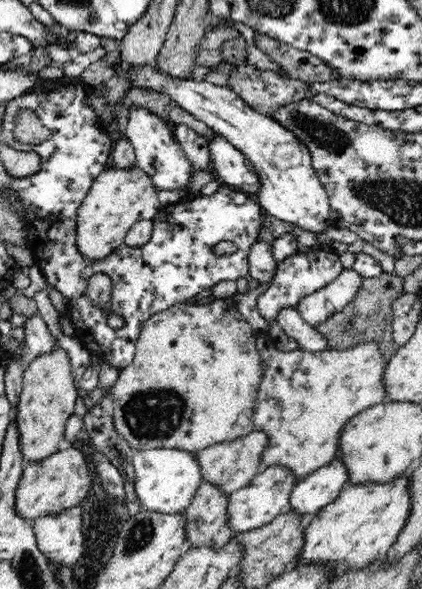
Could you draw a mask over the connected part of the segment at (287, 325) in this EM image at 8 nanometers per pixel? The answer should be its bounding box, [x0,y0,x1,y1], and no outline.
[277,307,328,352]

